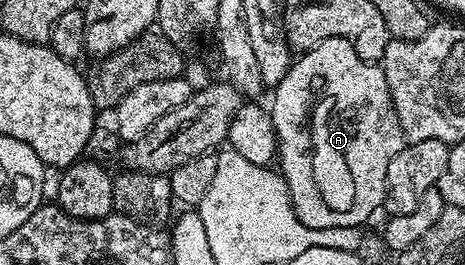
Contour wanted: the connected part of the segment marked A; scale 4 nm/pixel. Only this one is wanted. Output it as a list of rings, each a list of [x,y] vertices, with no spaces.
[[[332,37],[320,41],[311,51],[301,52],[272,95],[274,104],[269,104],[268,110],[277,139],[276,163],[288,185],[296,217],[312,229],[361,228],[362,222],[383,206],[388,161],[407,144],[381,66],[364,61],[347,39]]]

